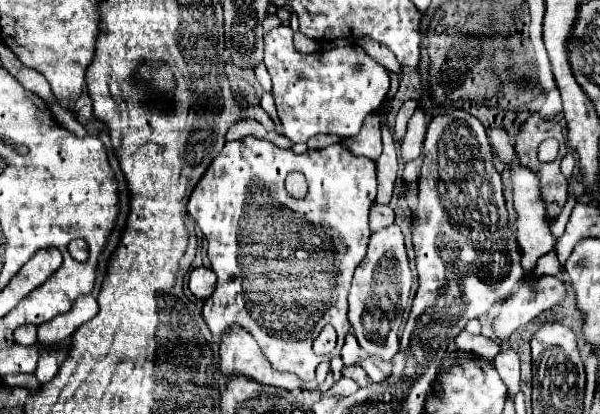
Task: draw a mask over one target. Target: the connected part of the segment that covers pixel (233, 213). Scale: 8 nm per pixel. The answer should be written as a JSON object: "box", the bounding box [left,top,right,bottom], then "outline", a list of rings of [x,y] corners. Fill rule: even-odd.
{"box":[187,135,375,381],"outline":[[[253,135],[225,143],[195,185],[187,205],[189,215],[207,239],[211,269],[217,273],[217,289],[203,301],[203,319],[207,319],[213,337],[223,337],[231,325],[239,325],[255,337],[275,371],[293,373],[301,381],[313,381],[315,367],[325,361],[325,357],[315,355],[311,349],[319,331],[325,325],[335,327],[337,349],[333,357],[339,355],[343,339],[351,331],[347,319],[347,291],[353,271],[367,251],[367,239],[371,235],[369,209],[375,203],[375,195],[375,161],[353,155],[343,145],[307,149],[297,155],[291,149],[279,149]],[[291,171],[307,175],[309,193],[305,199],[287,195],[285,177]]]}

